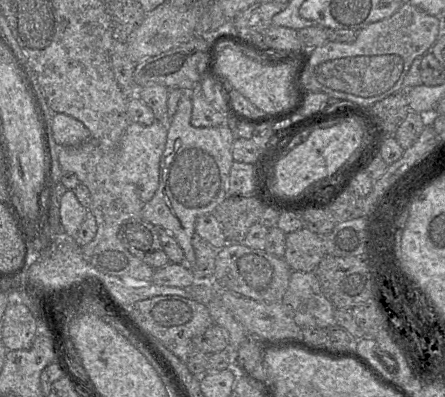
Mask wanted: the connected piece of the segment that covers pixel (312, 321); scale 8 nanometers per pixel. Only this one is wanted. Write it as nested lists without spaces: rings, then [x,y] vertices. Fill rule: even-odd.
[[[292,271],[281,303],[292,313],[300,327],[335,326],[335,307],[320,288],[314,272]]]

